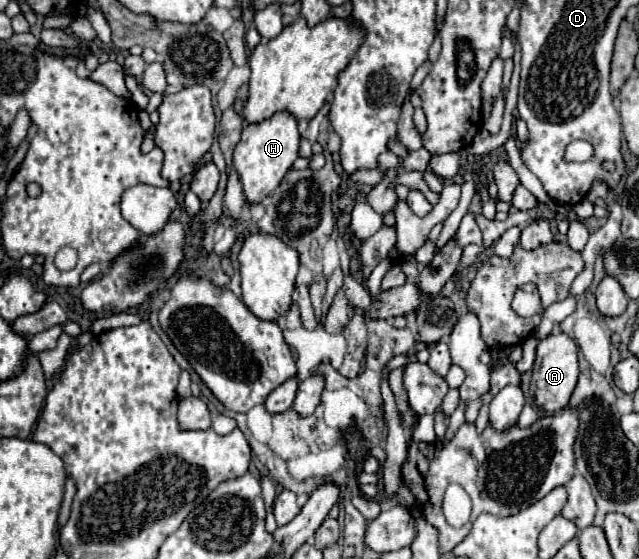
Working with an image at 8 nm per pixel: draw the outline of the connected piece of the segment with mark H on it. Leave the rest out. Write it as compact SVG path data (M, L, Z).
M280 111L262 123L246 125L242 129L242 139L234 149L234 171L242 181L248 203L262 203L280 185L282 177L298 159L298 143L298 123L294 115L286 111Z

